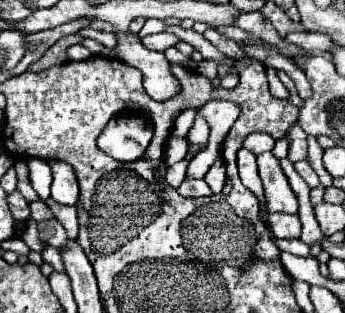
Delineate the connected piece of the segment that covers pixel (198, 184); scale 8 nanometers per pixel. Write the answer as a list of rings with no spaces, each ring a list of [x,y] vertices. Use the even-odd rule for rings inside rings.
[[[185,178],[183,184],[177,188],[177,192],[185,198],[201,198],[201,196],[211,196],[211,188],[207,186],[205,180],[199,178]]]

